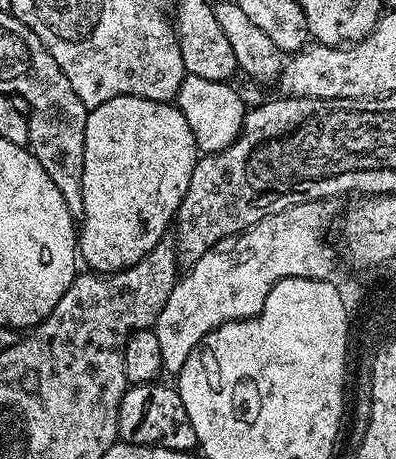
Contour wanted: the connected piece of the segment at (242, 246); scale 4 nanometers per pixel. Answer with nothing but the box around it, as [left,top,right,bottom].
[154,199,332,373]

